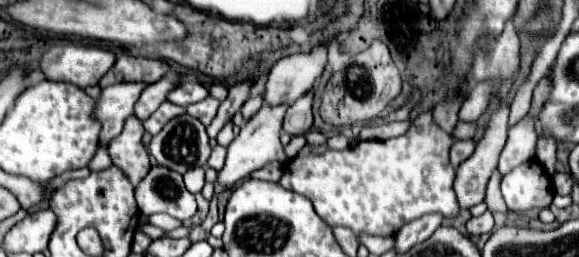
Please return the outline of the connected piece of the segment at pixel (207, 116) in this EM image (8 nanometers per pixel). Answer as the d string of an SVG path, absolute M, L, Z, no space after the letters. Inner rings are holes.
M208 96L208 98L204 98L204 100L196 102L196 104L190 104L190 106L186 108L186 112L188 112L190 116L198 118L204 126L210 126L210 122L212 122L214 116L216 116L218 106L220 106L220 102L218 102L216 98L212 98L212 96Z

